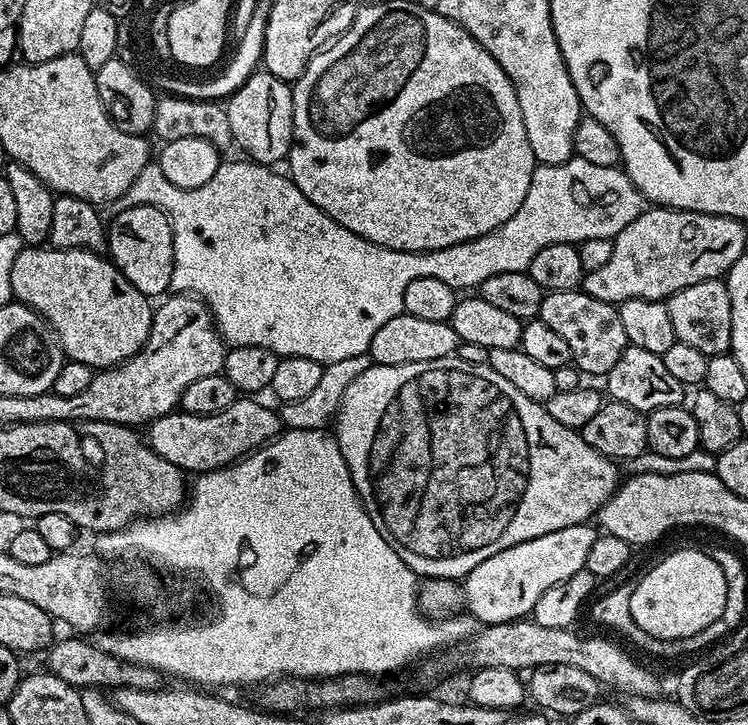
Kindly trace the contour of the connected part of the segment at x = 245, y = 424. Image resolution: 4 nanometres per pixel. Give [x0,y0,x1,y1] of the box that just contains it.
[146,398,282,474]

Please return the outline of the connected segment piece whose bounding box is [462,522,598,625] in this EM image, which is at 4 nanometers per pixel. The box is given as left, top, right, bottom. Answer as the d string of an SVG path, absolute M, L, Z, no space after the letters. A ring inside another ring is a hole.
M588 522L566 526L518 546L510 546L486 558L486 562L478 562L478 566L474 566L474 570L470 570L462 580L464 604L472 611L468 611L471 619L481 625L525 619L550 586L558 586L558 582L566 582L570 574L585 571L586 554L598 535L592 526Z

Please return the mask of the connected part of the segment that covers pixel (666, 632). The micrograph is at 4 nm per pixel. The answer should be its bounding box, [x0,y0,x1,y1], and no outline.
[630,548,730,640]

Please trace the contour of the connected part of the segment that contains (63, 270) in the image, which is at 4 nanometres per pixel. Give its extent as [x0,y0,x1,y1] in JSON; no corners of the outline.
[10,246,154,370]

